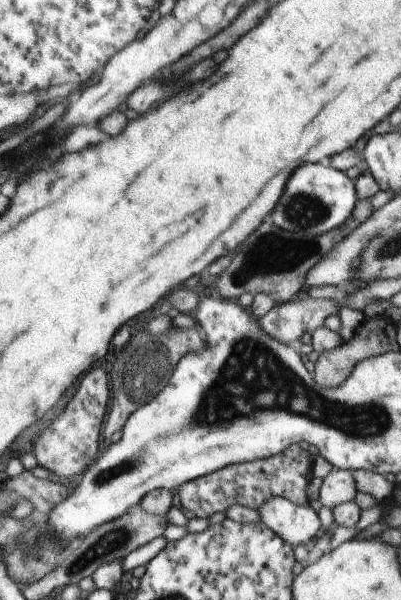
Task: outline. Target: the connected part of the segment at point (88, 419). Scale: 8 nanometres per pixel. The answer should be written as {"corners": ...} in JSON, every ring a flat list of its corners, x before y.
{"corners":[[96,367,88,371,64,407,64,411,54,417,54,421,42,431,34,445,34,454,38,466,56,473,58,477,78,477,88,469,88,466,99,456,100,427,108,407,109,399,108,377,106,373]]}

